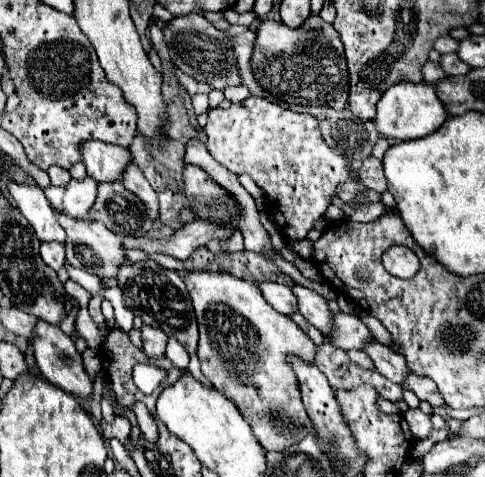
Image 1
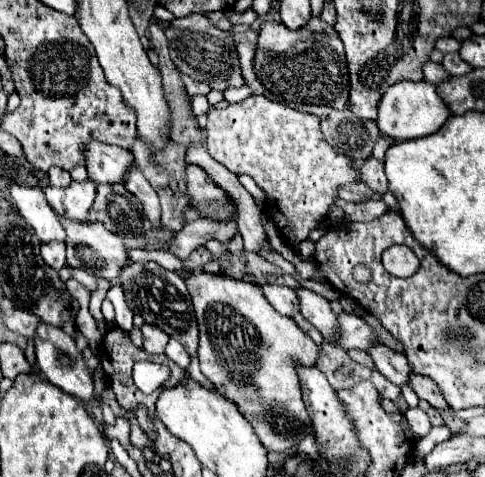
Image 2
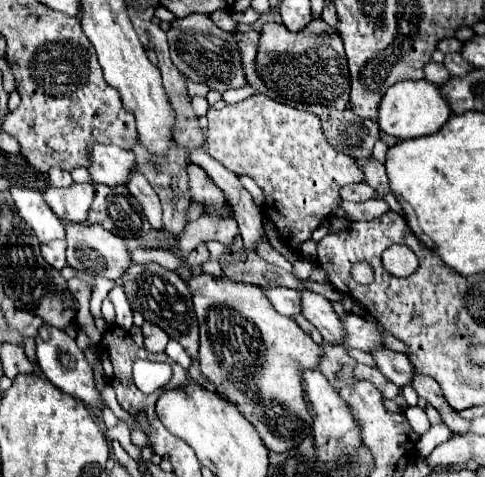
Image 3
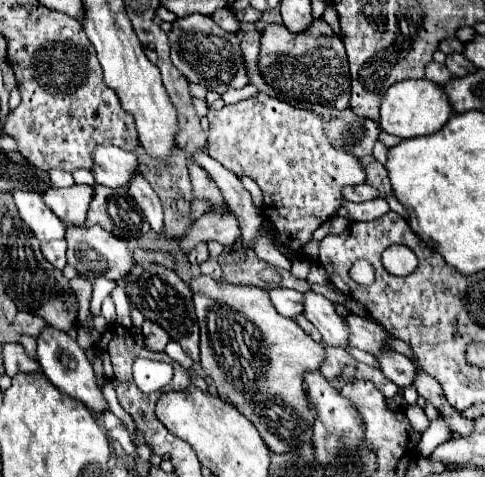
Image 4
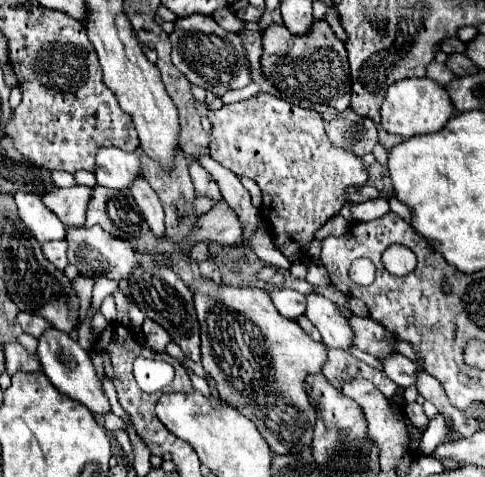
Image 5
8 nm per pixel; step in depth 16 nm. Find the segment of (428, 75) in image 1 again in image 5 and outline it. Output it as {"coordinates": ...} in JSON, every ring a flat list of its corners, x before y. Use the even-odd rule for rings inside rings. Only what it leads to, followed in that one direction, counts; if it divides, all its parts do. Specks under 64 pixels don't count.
{"coordinates":[[432,62,432,64,428,66,428,78,432,78,432,80,440,82,442,86,446,86,446,84,448,84,448,82,452,82,456,76,454,76,454,72,452,72,446,64]]}

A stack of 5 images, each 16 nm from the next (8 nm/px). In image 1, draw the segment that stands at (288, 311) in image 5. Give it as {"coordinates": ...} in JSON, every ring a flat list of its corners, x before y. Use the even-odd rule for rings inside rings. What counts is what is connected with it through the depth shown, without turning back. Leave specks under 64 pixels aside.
{"coordinates":[[266,280,262,284,258,284,260,290,264,292,264,298,268,300,268,304,284,314,284,316,290,316,290,314,296,314,298,312,298,304,296,304,296,296,294,292,286,286,286,284,278,284,278,282,272,282,272,280]]}

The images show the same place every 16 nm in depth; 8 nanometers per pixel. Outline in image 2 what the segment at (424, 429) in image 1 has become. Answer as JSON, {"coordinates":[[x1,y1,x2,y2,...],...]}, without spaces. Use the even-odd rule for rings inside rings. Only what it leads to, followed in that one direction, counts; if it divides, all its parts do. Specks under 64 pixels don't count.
{"coordinates":[[416,406,416,408,408,408,408,410,406,410,406,418,408,418,408,424,410,424,412,432,414,432,418,438,422,438,424,434,428,434,428,430,432,428,426,412,420,410,418,406]]}

